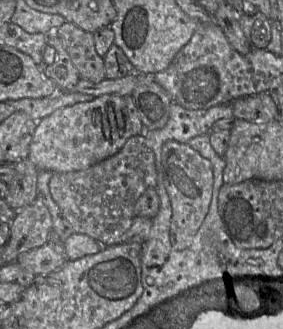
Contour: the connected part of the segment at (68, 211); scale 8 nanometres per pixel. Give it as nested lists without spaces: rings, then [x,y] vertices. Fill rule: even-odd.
[[[141,134],[130,137],[116,154],[86,169],[53,173],[48,186],[53,201],[58,205],[63,217],[70,223],[74,232],[89,235],[109,246],[122,242],[122,237],[136,217],[135,206],[138,199],[147,188],[156,188],[156,184],[155,154],[151,141]]]

